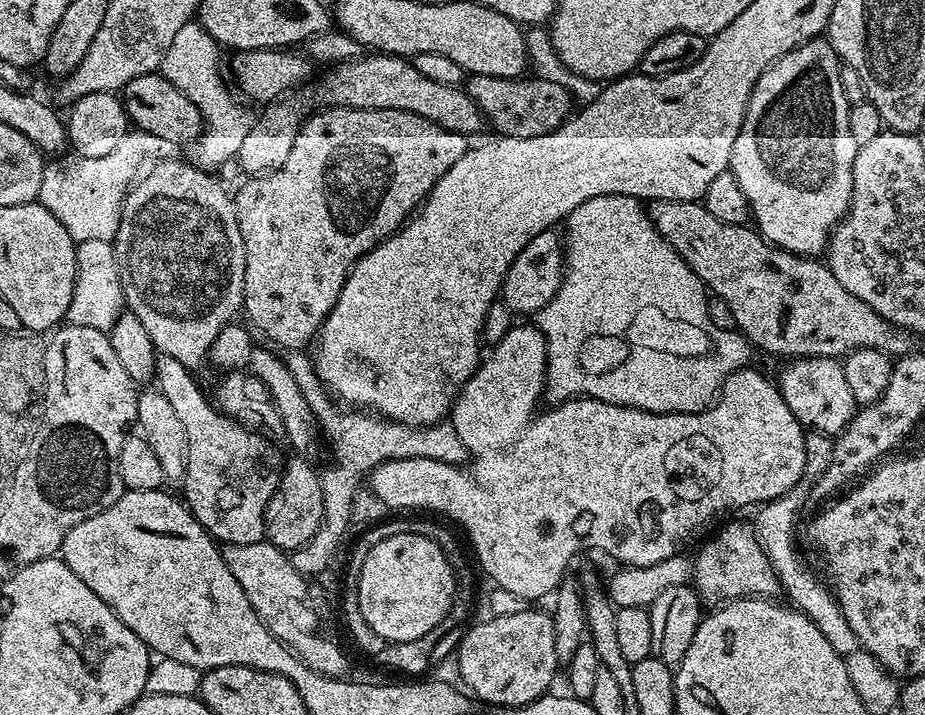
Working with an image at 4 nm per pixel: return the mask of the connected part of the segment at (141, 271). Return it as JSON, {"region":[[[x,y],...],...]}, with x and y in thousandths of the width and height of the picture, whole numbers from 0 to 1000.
{"region":[[[173,224],[164,236],[162,235],[138,266],[138,274],[134,278],[134,287],[130,295],[130,309],[123,337],[131,406],[134,408],[133,424],[136,427],[137,435],[149,439],[154,456],[158,456],[158,463],[162,467],[162,478],[166,478],[170,494],[184,495],[184,501],[192,501],[192,506],[197,506],[197,512],[212,517],[215,516],[214,512],[219,503],[226,502],[231,484],[231,473],[236,473],[236,467],[245,453],[252,452],[254,442],[251,441],[254,436],[258,438],[264,429],[266,350],[262,338],[262,322],[257,322],[257,305],[252,276],[229,248],[232,245],[228,239],[217,238],[206,227],[198,229],[195,224]]]}

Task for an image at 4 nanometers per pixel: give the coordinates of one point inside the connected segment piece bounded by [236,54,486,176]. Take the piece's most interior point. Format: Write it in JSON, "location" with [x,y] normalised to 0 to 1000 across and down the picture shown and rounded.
{"location":[402,112]}

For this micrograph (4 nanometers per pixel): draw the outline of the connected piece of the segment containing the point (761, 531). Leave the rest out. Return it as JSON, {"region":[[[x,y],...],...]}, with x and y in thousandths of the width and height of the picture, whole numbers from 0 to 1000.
{"region":[[[862,680],[848,694],[842,694],[840,699],[831,699],[829,705],[821,712],[822,716],[815,726],[815,737],[822,751],[822,758],[826,764],[835,790],[839,797],[839,806],[843,810],[844,821],[850,829],[851,838],[855,841],[865,855],[879,864],[886,862],[908,862],[908,849],[904,841],[898,821],[890,810],[882,811],[882,806],[869,790],[869,783],[865,779],[865,772],[861,768],[863,761],[863,729],[867,722],[867,712],[871,705],[871,688],[868,681]]]}

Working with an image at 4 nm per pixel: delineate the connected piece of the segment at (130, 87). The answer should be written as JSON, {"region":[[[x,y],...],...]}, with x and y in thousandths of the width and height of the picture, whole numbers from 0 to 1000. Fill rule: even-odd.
{"region":[[[172,99],[159,101],[149,109],[141,109],[132,124],[134,154],[138,166],[150,183],[161,192],[170,190],[173,196],[183,196],[186,201],[206,203],[216,194],[221,179],[221,161],[201,137],[197,126],[192,126]]]}

